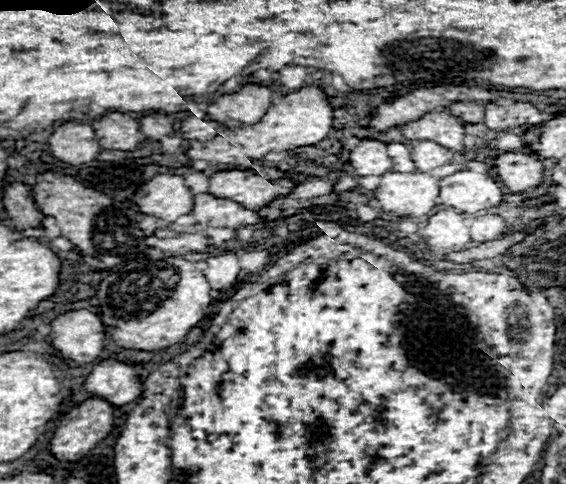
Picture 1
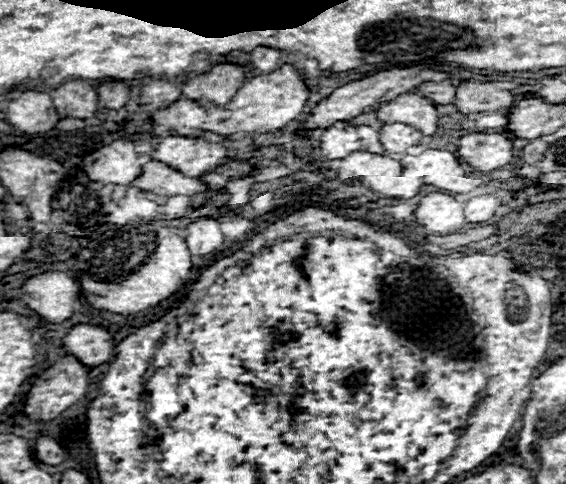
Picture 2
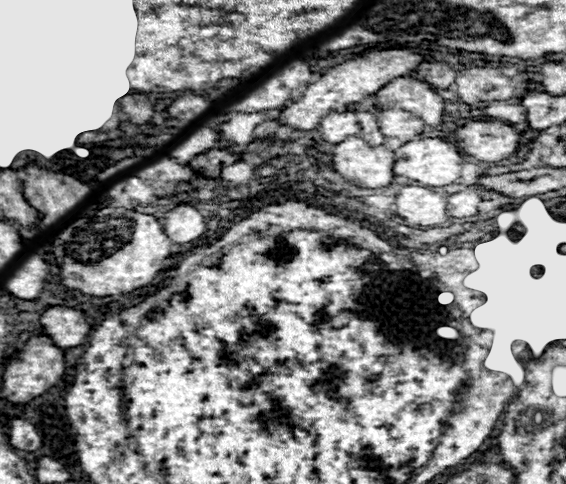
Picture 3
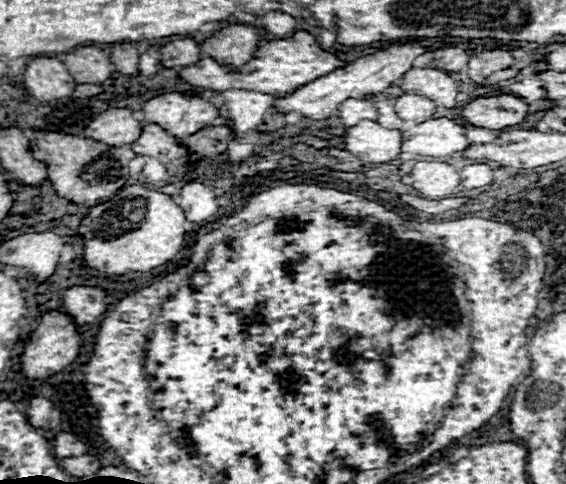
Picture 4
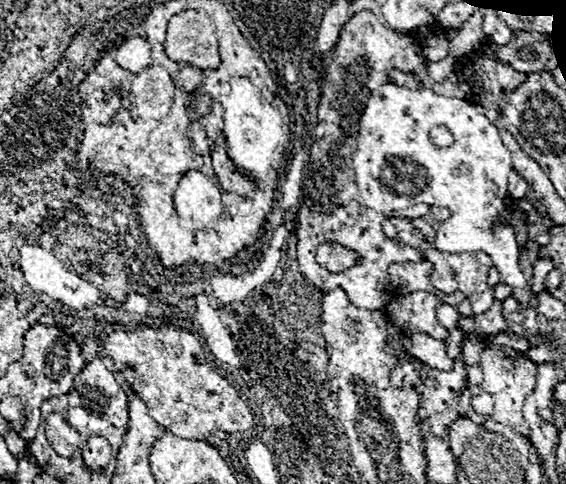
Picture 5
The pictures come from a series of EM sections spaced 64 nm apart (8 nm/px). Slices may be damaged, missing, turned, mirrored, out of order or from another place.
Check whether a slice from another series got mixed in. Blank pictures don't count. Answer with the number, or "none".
5

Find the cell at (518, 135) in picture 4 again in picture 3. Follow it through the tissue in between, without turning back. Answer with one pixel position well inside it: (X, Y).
(540, 181)

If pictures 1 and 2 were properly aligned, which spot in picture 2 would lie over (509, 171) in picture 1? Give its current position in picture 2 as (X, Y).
(479, 152)

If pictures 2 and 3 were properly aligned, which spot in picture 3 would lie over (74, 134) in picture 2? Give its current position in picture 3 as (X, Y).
(96, 145)

